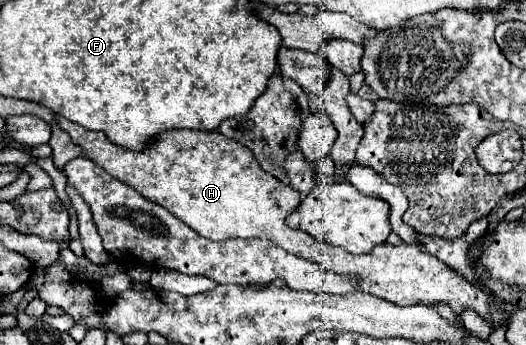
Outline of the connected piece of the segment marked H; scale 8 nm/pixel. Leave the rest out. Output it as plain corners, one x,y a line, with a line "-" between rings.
54,114
54,120
70,134
72,142
82,148
84,156
94,160
116,180
138,190
150,202
172,212
178,220
188,224
204,238
266,238
294,256
316,262
324,270
332,270
336,274
356,274
360,278
358,288
362,292
374,294
398,306
432,306
446,302
456,314
460,314
464,308
472,308
480,316
492,318
494,324
508,318
504,310
490,308
490,294
482,292
476,284
470,284
466,278
418,246
380,244
368,254
350,254
342,248
328,246
302,230
286,226
284,218
300,204
298,192
288,182
280,182
262,170
246,146
240,146
240,142
232,138
224,138
220,132
168,130
168,134
160,134
160,138
156,138
148,150
140,150
140,154
136,154
136,150
124,150
122,146
108,142
108,136
84,130
66,118

